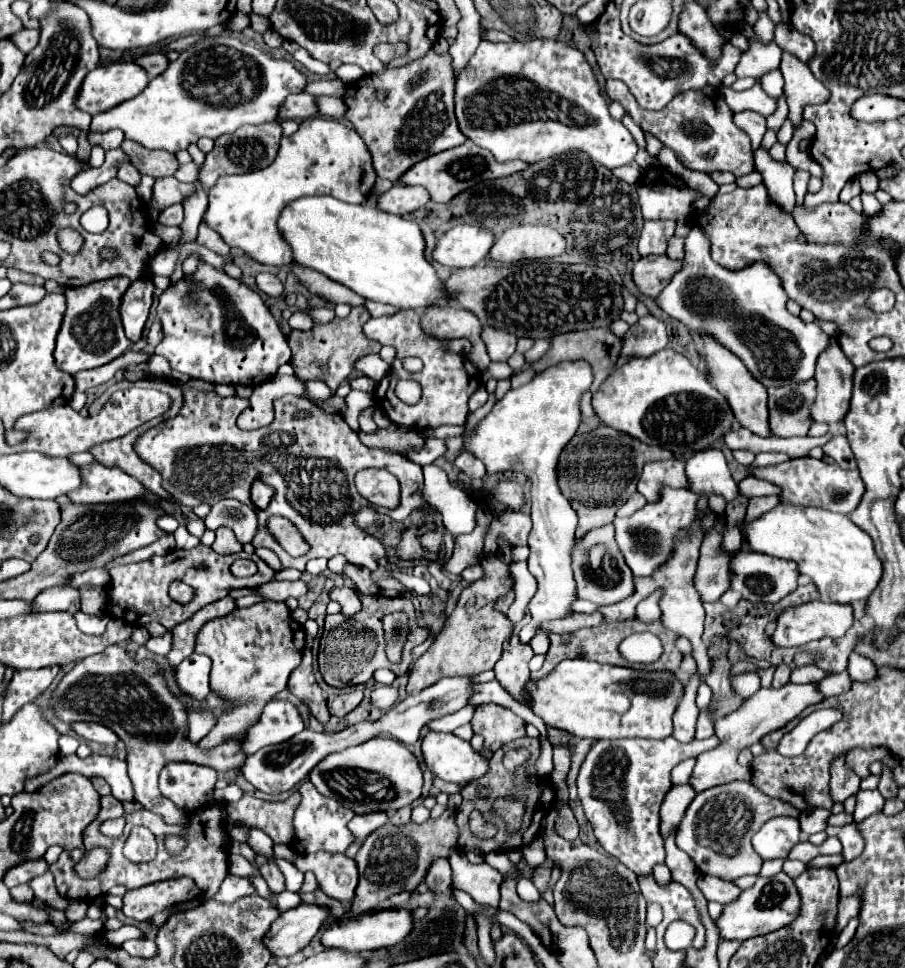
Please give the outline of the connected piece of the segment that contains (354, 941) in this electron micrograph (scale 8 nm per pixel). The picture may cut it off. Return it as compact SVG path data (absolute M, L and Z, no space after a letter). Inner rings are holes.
M399 908L399 910L379 910L379 912L371 912L371 914L363 914L357 916L353 920L347 922L335 922L331 924L321 942L327 948L343 948L347 952L371 952L371 950L379 950L379 948L391 948L395 944L399 944L401 940L405 940L411 930L415 926L415 918L411 910Z

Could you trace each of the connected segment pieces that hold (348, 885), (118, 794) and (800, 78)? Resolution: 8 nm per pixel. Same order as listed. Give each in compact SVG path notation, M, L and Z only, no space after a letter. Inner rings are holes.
M315 852L311 856L299 856L293 862L301 872L313 872L319 888L335 898L351 902L357 888L357 864L345 854Z
M77 754L59 756L59 760L55 762L55 768L51 768L39 776L33 776L33 780L27 780L25 790L33 792L35 788L41 788L43 784L47 784L47 780L53 780L53 778L67 774L67 772L79 772L87 778L101 776L111 786L115 798L119 798L123 802L133 800L135 792L133 792L131 780L127 776L127 764L119 758L111 758L105 754L91 754L87 758L79 758Z
M783 50L781 66L779 66L783 78L785 78L785 96L789 106L789 120L793 124L793 130L801 124L803 106L807 104L823 104L829 98L827 88L817 80L807 64L803 64L799 58L797 62L791 60L791 52Z

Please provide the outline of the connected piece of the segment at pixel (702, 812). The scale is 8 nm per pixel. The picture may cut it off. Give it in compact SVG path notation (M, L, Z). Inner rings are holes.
M745 780L715 786L697 794L687 806L679 824L677 846L691 856L701 874L731 880L731 868L747 868L749 842L753 834L773 816L799 816L799 810L779 798L765 796Z

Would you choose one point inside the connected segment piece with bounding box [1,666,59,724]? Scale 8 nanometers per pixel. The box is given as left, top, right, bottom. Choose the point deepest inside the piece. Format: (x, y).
(26, 684)

